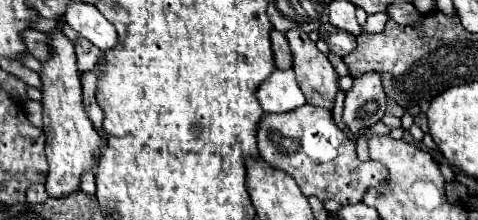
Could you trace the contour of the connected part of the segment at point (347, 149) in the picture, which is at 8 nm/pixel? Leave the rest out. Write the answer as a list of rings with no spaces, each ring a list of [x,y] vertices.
[[[304,104],[302,108],[296,108],[296,110],[286,112],[286,114],[264,114],[264,118],[258,124],[258,134],[256,136],[258,136],[260,156],[270,166],[276,166],[276,168],[284,170],[286,174],[290,174],[306,196],[318,196],[320,200],[332,198],[338,204],[356,204],[356,202],[362,200],[364,190],[367,190],[371,185],[378,188],[382,184],[390,182],[388,168],[382,162],[374,162],[374,160],[362,162],[358,160],[356,144],[338,128],[338,124],[334,122],[332,112],[324,110],[320,106]]]

